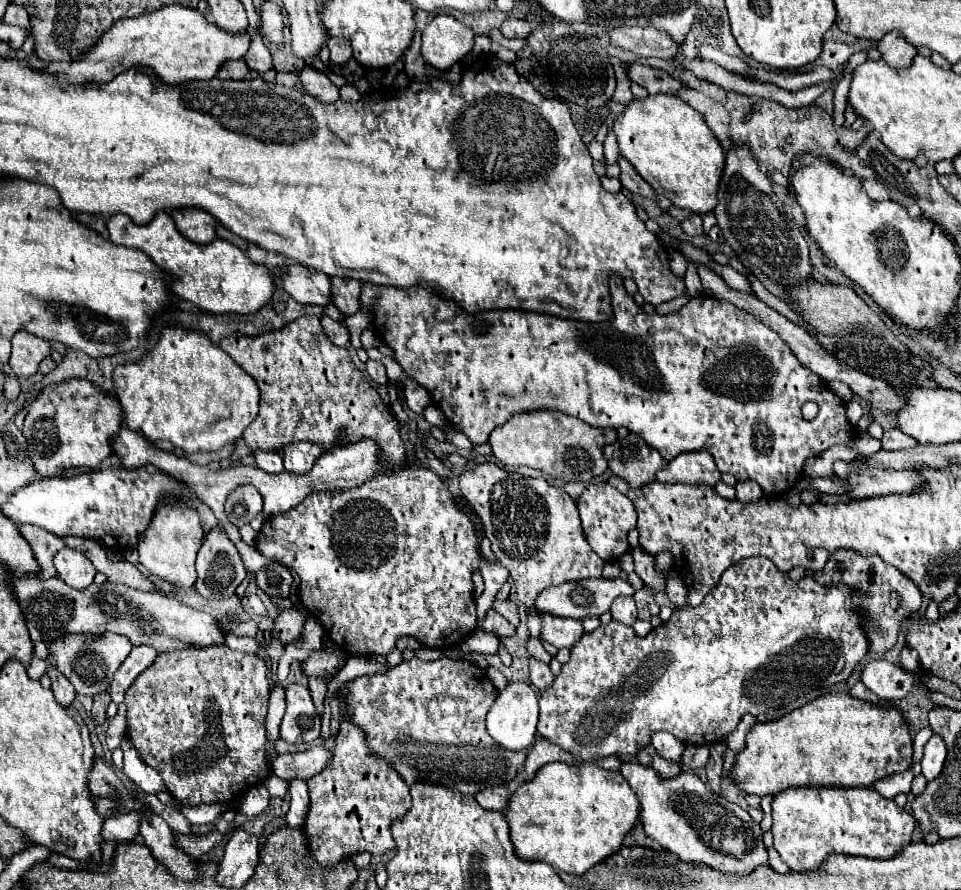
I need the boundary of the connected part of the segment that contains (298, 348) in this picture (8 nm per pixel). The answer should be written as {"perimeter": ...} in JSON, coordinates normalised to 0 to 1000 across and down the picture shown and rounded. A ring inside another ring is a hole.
{"perimeter":[[[315,354],[297,367],[288,372],[280,372],[267,379],[259,379],[253,374],[242,374],[234,381],[230,381],[228,390],[247,406],[249,412],[253,412],[270,433],[272,439],[272,455],[270,455],[270,466],[267,471],[255,482],[253,496],[255,500],[265,509],[265,507],[292,507],[294,502],[309,498],[309,496],[322,496],[330,498],[336,504],[344,504],[359,496],[371,498],[376,493],[388,493],[392,498],[394,513],[399,520],[409,522],[411,529],[419,527],[424,520],[424,504],[421,496],[417,493],[417,482],[413,471],[407,466],[403,455],[396,451],[392,437],[382,428],[382,424],[369,412],[365,406],[363,397],[359,390],[347,388],[340,376],[334,370],[332,356],[328,354]]]}

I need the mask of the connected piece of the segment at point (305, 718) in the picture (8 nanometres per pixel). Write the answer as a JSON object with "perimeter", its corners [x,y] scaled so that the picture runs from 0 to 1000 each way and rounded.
{"perimeter":[[[305,767],[297,774],[299,799],[290,819],[294,833],[307,835],[324,835],[332,828],[332,801],[328,797],[322,772]]]}

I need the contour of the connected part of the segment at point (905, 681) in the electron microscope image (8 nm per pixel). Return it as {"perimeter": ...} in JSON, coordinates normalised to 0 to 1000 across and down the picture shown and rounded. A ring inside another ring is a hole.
{"perimeter":[[[904,743],[894,763],[915,785],[940,785],[952,772],[954,760],[925,743]]]}

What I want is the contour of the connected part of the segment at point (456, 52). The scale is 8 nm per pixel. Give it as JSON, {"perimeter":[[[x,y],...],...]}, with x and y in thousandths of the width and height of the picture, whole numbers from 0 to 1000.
{"perimeter":[[[457,15],[440,33],[440,66],[459,80],[465,80],[492,55],[492,42],[492,35],[486,33],[480,24]]]}

